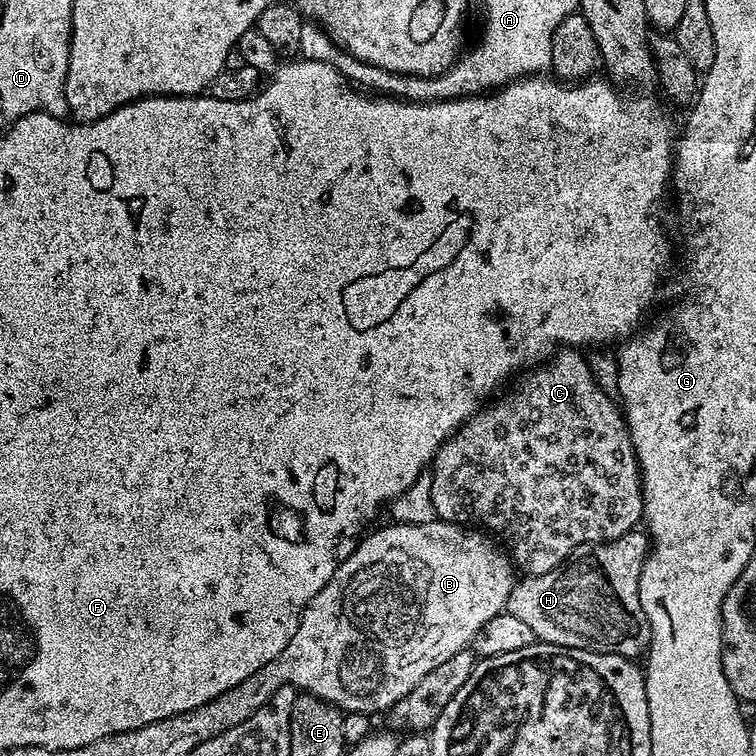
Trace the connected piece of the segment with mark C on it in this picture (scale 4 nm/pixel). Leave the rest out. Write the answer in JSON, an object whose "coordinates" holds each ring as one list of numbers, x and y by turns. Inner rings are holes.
{"coordinates":[[564,346,551,357,550,362,533,367,527,373,529,376,513,392,505,391,499,398,493,399,491,403,465,420,464,425,436,451,436,457,430,465,433,478,431,497,437,517,448,524,476,525,487,530,493,537,503,541,515,567,529,576,546,574,554,570,559,564,563,564,578,546,605,544,608,540,618,539,622,534,633,531,641,523,644,515,644,491,640,485,640,467,636,461,636,451,632,445,628,423,624,421,617,401,602,394,598,382,594,382,594,374,585,355,578,352,581,351,575,347]]}

